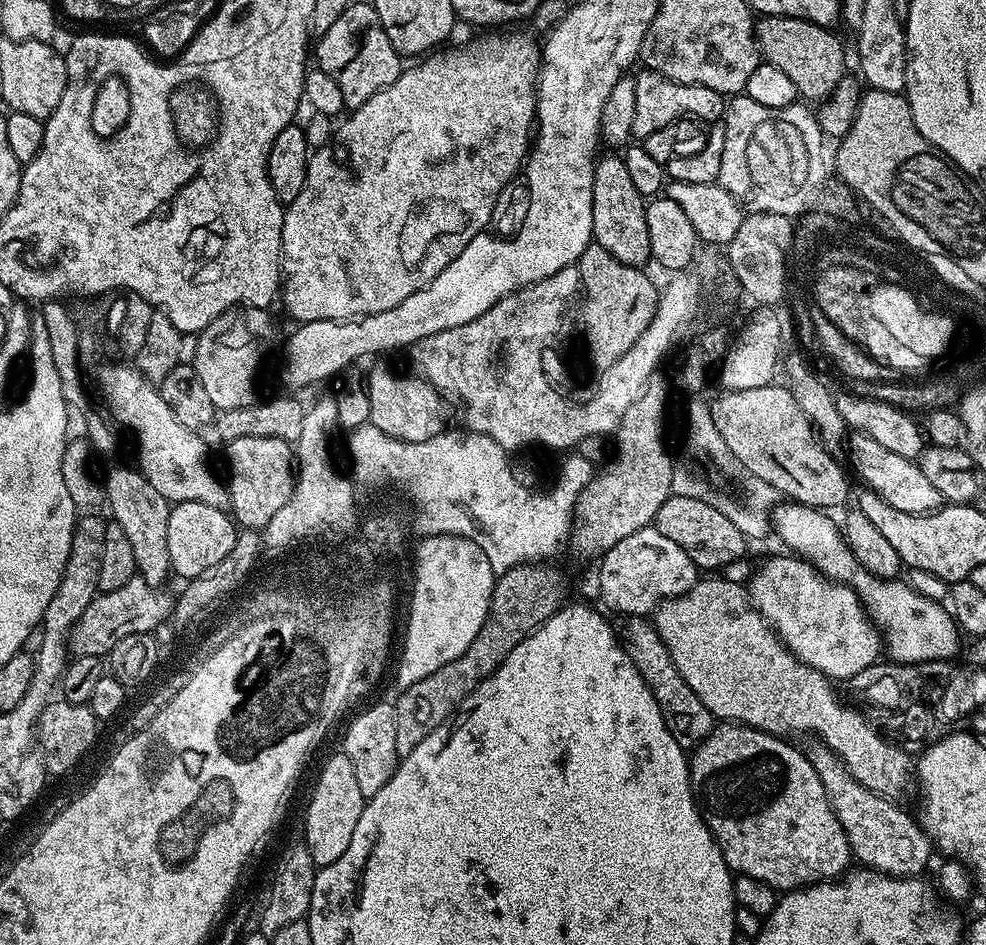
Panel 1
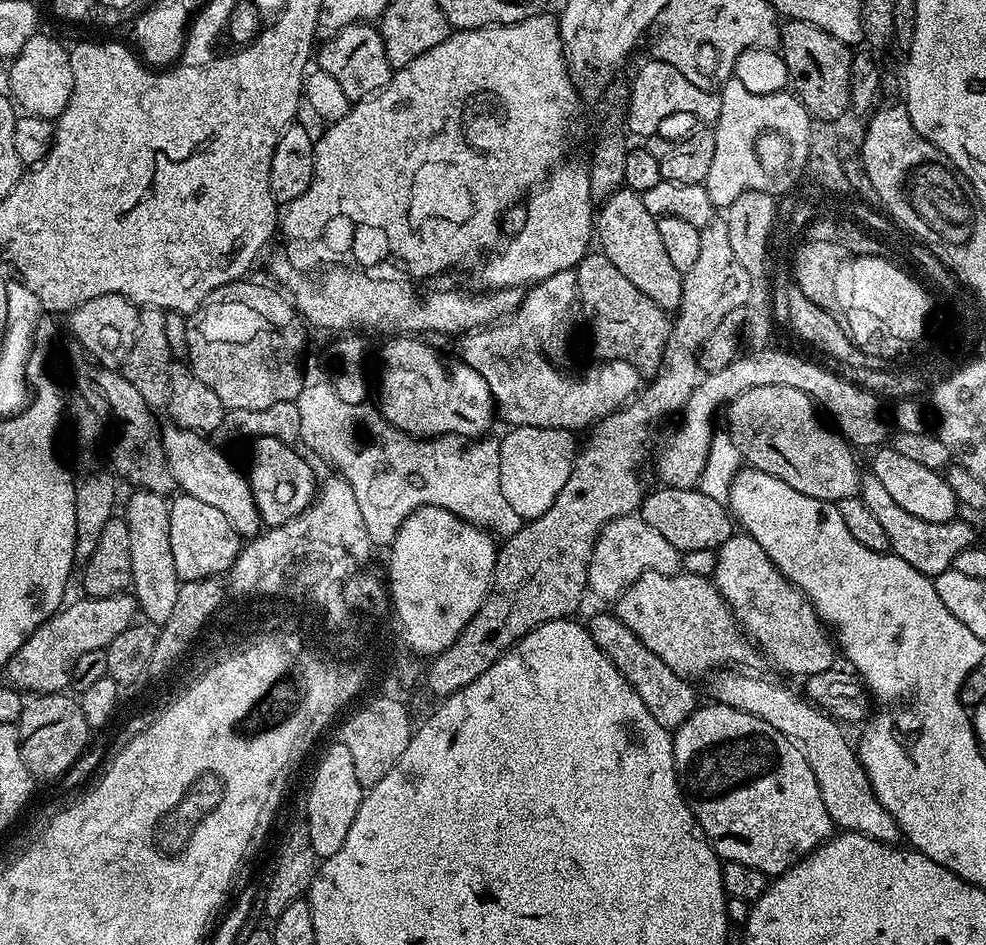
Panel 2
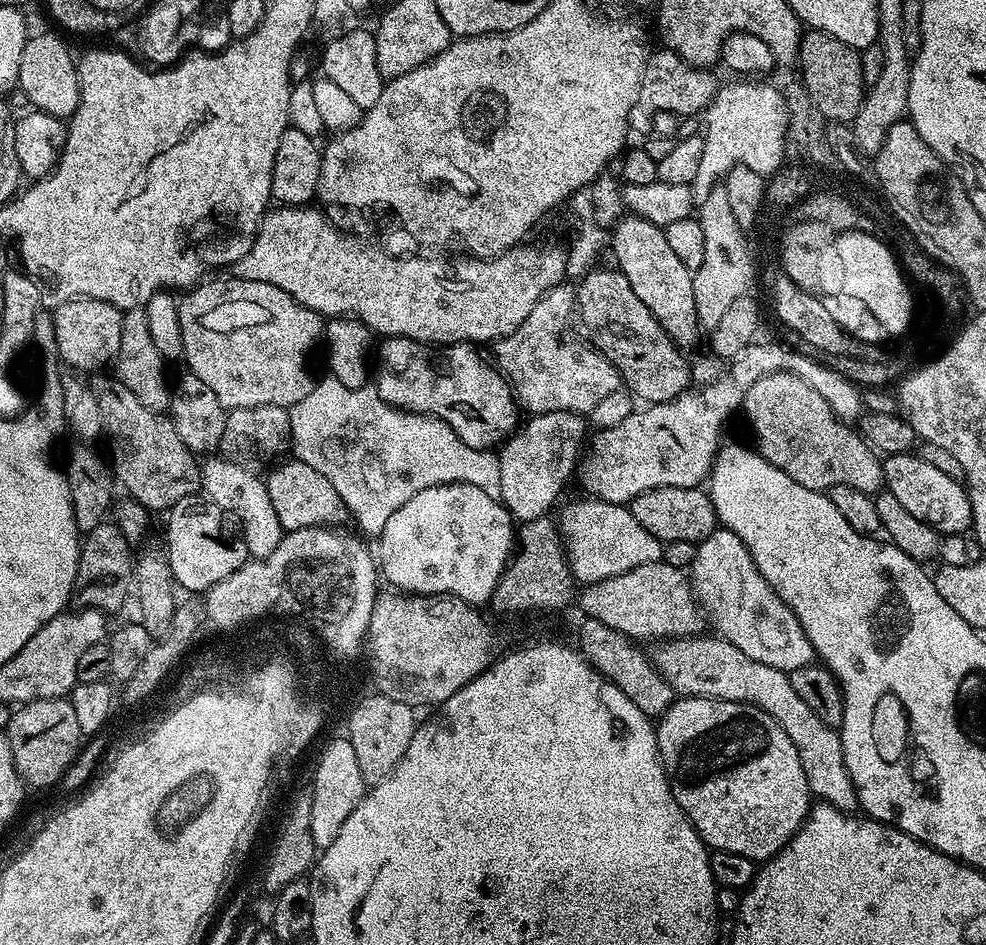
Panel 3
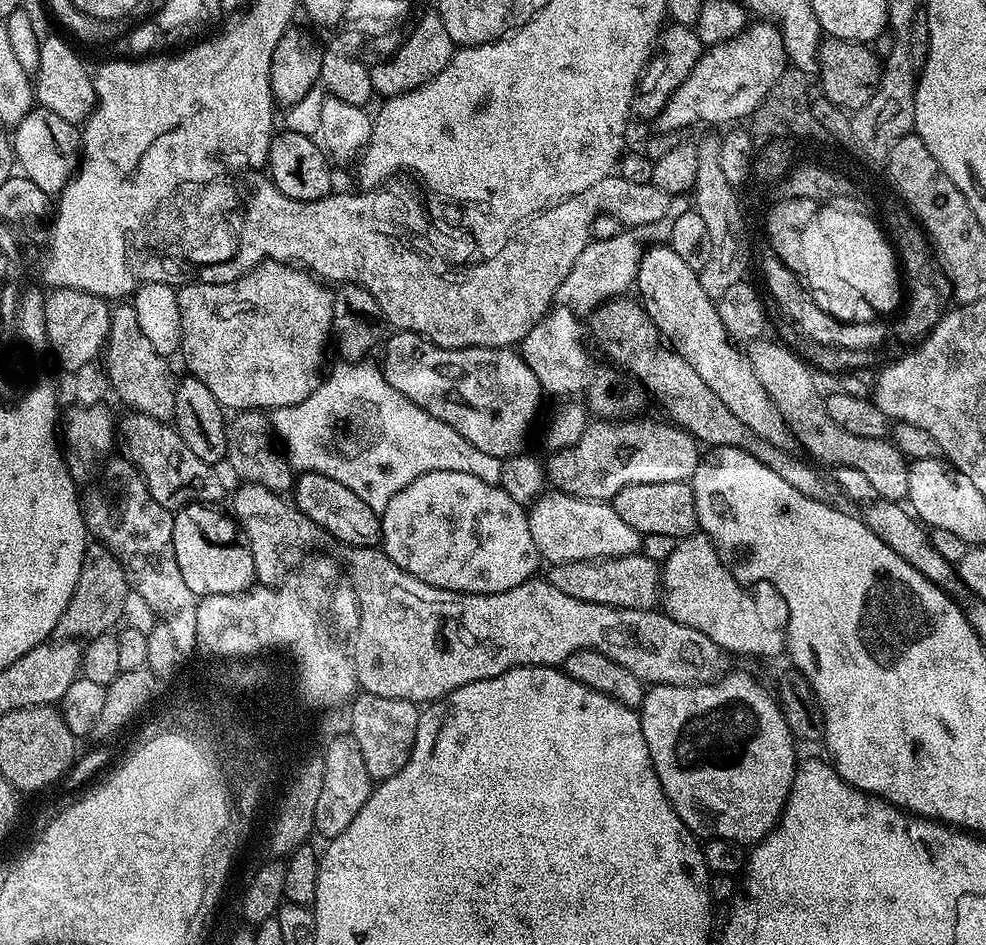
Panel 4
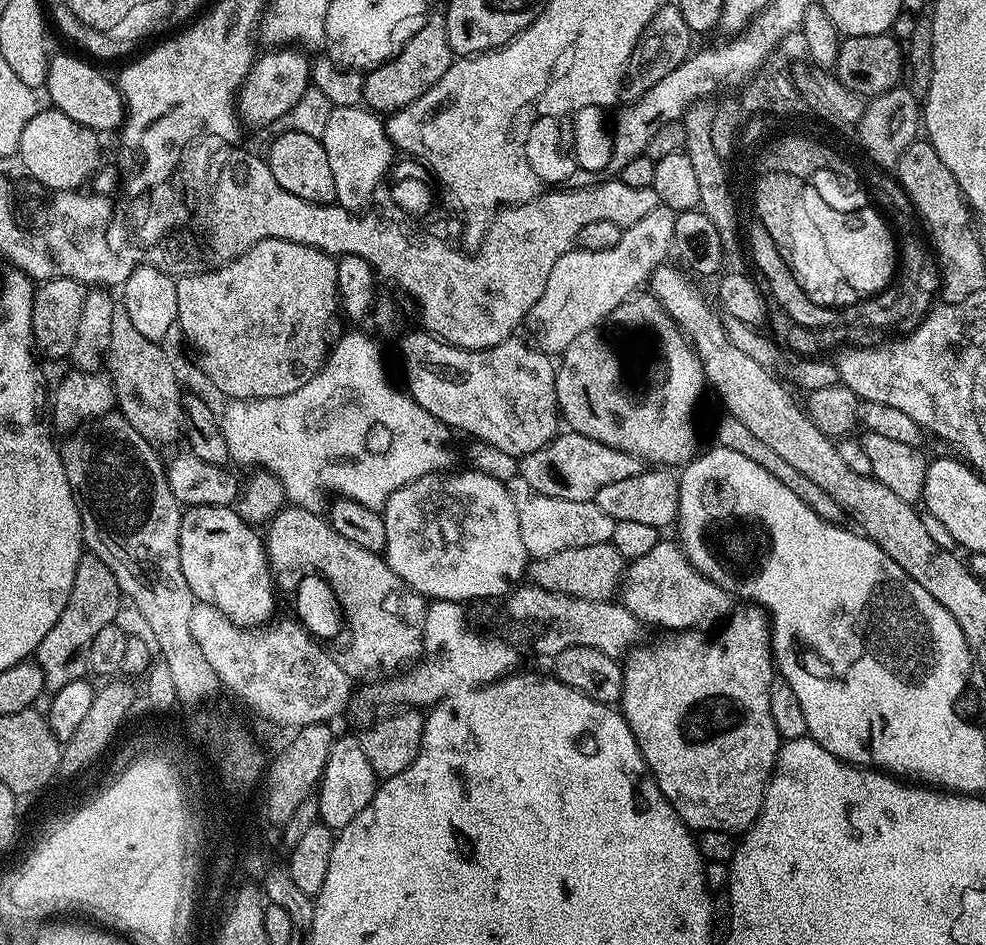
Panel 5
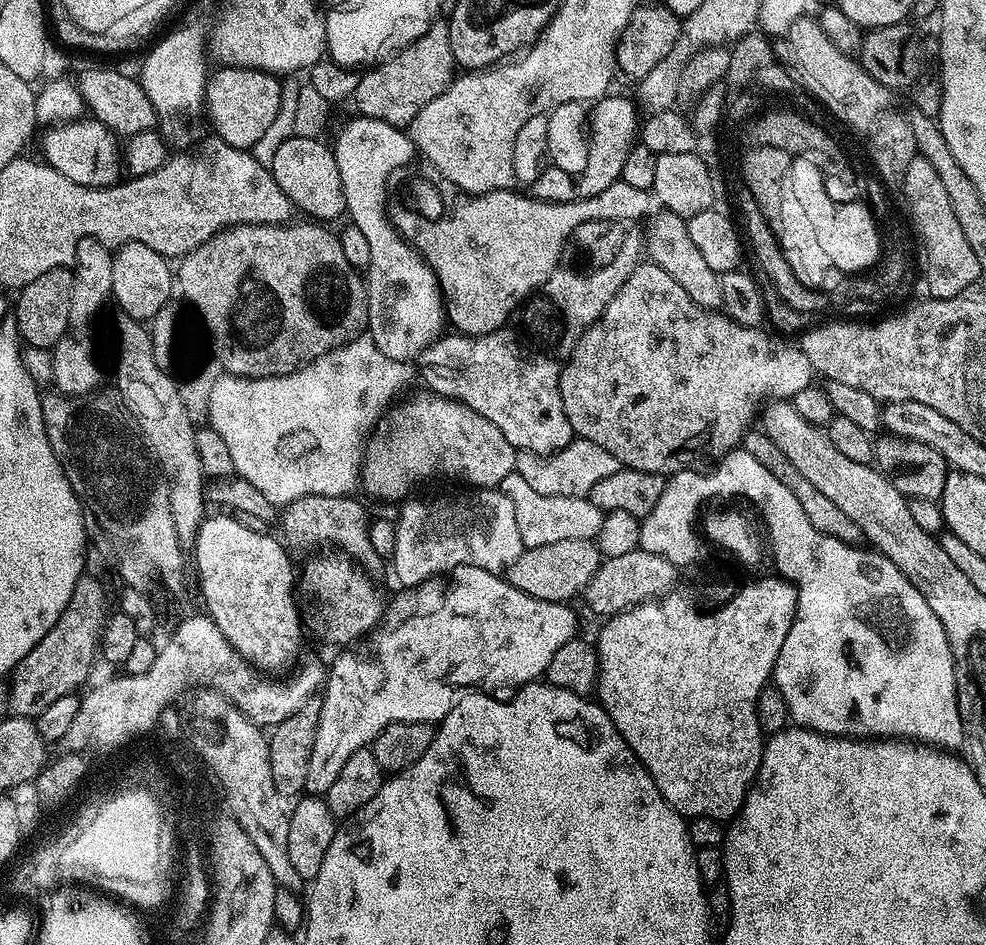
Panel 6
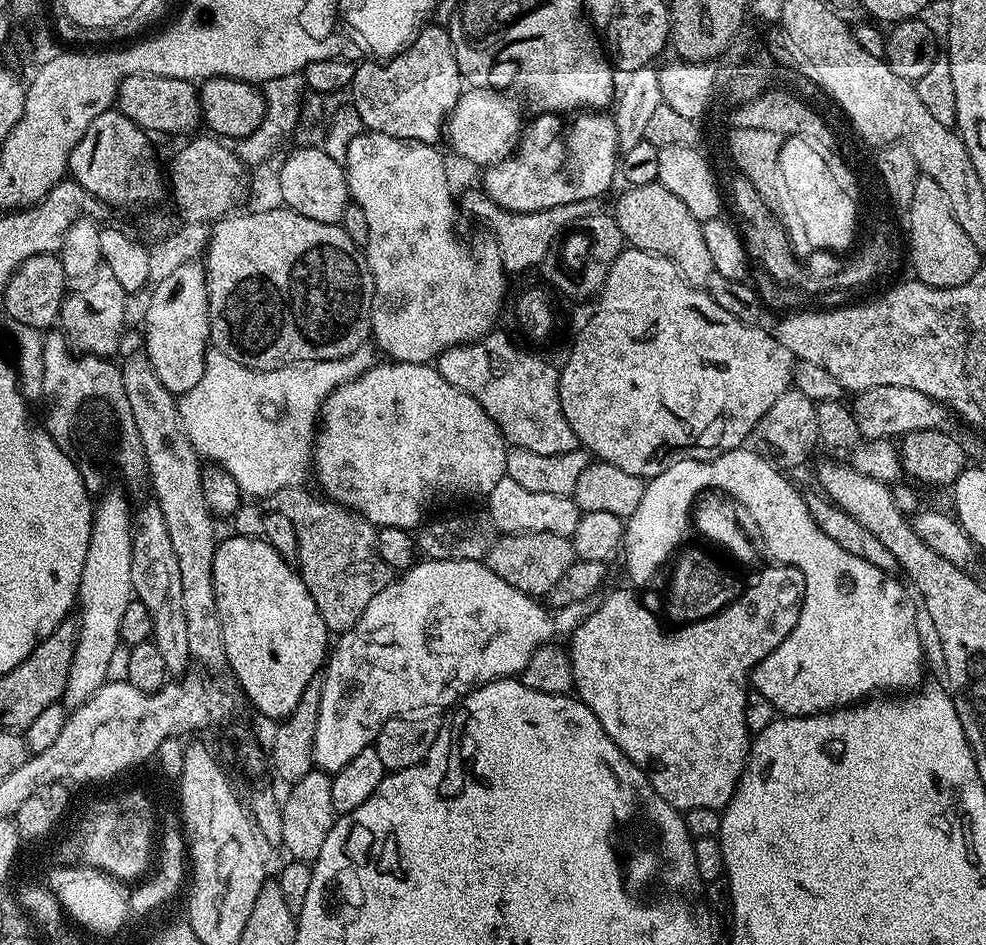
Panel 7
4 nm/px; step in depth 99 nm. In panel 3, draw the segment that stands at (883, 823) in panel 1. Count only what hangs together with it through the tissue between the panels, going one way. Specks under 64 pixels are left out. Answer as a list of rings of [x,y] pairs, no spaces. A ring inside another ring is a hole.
[[[715,634],[668,638],[657,643],[655,648],[656,653],[651,653],[650,659],[662,674],[662,678],[666,682],[670,682],[673,693],[680,696],[705,696],[711,700],[737,700],[743,704],[758,705],[763,712],[770,714],[770,718],[777,720],[782,726],[782,730],[786,730],[790,742],[794,742],[794,746],[798,750],[798,758],[802,758],[802,770],[806,770],[808,790],[813,797],[849,814],[857,811],[856,787],[846,770],[839,731],[826,722],[822,722],[822,718],[818,718],[814,714],[814,710],[810,710],[810,706],[806,706],[806,702],[802,702],[802,698],[798,698],[794,686],[790,686],[787,672],[778,670],[774,666],[766,666],[762,662],[754,662],[754,658],[746,658],[746,654],[742,654],[742,650],[738,650],[738,646],[726,642]]]

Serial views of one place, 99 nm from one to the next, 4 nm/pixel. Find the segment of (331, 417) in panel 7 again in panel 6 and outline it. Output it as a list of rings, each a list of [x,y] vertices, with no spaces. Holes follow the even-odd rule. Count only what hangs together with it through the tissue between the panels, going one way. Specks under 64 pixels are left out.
[[[427,390],[399,404],[387,417],[388,436],[377,435],[366,449],[363,491],[380,500],[400,502],[419,480],[428,480],[431,476],[457,476],[473,488],[494,488],[506,474],[516,471],[517,448],[506,442],[506,434],[494,422],[486,422],[470,406]]]

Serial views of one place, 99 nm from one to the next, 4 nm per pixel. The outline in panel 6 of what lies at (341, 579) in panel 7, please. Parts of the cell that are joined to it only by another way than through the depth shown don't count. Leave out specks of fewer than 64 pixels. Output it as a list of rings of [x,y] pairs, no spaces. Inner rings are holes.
[[[307,496],[287,505],[282,512],[282,522],[288,536],[296,544],[308,550],[316,550],[321,546],[335,546],[350,559],[356,561],[365,572],[376,574],[382,564],[382,558],[374,554],[374,546],[370,546],[368,525],[370,515],[352,496]]]

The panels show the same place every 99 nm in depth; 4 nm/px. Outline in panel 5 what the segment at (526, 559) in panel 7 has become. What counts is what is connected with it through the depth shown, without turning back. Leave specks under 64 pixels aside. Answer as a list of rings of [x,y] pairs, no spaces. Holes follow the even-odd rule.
[[[610,542],[598,546],[582,546],[570,550],[558,550],[550,558],[538,558],[528,565],[527,579],[542,590],[566,594],[587,600],[612,600],[621,587],[626,571],[626,561]]]

